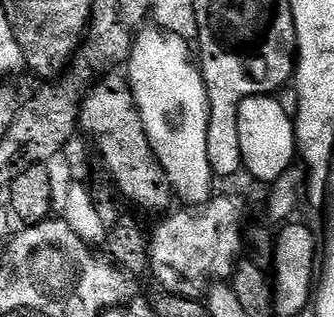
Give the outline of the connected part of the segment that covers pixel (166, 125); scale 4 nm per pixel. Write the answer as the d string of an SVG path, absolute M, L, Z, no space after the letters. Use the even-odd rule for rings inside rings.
M146 28L137 37L127 63L127 81L133 90L137 111L145 125L151 148L163 164L182 203L200 208L214 197L215 175L208 158L209 100L200 65L189 55L190 43L166 34L160 28Z

